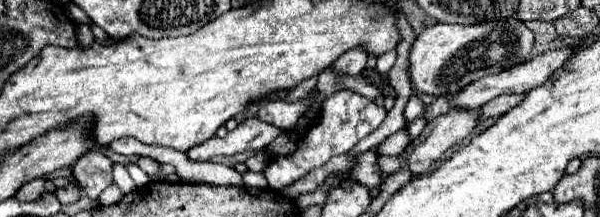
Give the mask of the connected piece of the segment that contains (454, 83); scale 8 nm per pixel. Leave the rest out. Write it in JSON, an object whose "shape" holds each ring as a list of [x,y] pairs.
{"shape":[[[517,18],[491,20],[487,24],[433,24],[421,32],[411,48],[409,76],[413,88],[423,94],[443,96],[465,88],[467,84],[519,66],[531,58],[535,34]]]}

